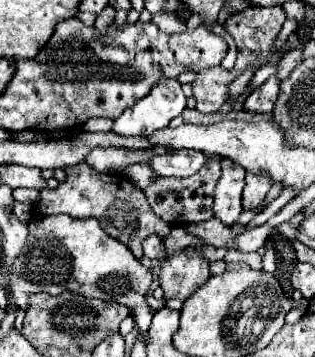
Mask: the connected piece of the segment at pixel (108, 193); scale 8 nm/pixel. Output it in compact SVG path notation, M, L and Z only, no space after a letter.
M78 163L72 165L66 171L66 181L58 183L56 189L44 189L40 191L40 201L38 201L38 215L56 215L56 213L66 213L70 217L94 217L98 219L100 227L134 253L136 259L142 259L142 241L150 233L158 233L166 237L170 233L170 227L156 217L142 193L142 189L136 189L124 177L122 173L98 173L94 171L88 163Z

